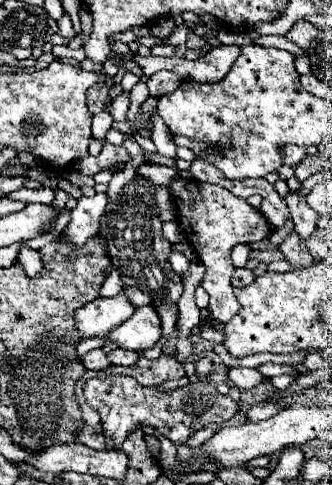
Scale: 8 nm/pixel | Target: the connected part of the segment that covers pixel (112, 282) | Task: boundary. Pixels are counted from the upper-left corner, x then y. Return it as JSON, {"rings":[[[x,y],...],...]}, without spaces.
{"rings":[[[112,269],[112,271],[110,271],[110,275],[108,275],[108,279],[106,279],[106,281],[104,281],[104,285],[102,285],[102,293],[100,293],[100,295],[110,297],[110,295],[120,293],[120,291],[122,291],[120,275],[118,275],[118,271],[116,271],[116,269]]]}

